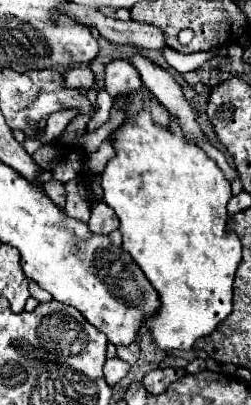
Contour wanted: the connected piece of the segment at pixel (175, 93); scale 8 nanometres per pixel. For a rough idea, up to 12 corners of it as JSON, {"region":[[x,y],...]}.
{"region":[[135,55],[143,85],[177,115],[185,139],[205,139],[181,87],[165,69]]}

